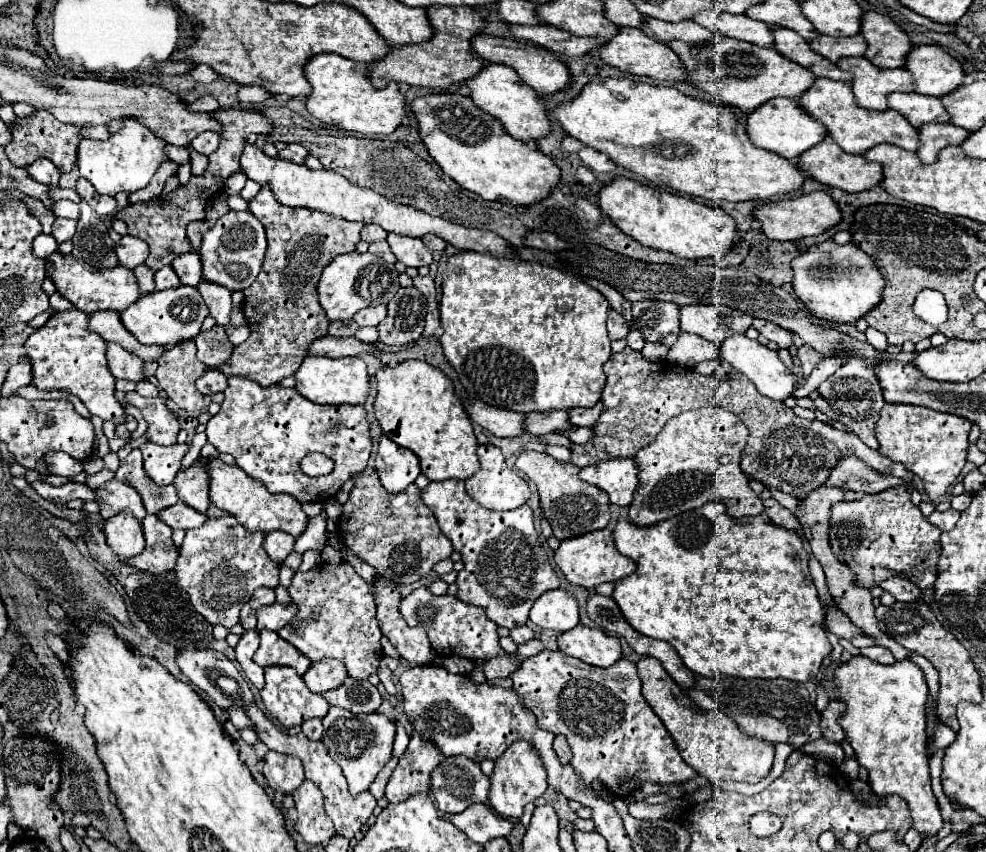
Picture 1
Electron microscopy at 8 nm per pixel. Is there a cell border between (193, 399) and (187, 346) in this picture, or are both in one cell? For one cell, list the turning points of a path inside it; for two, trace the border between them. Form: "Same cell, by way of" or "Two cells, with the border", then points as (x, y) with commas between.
Same cell, by way of (180, 373)

